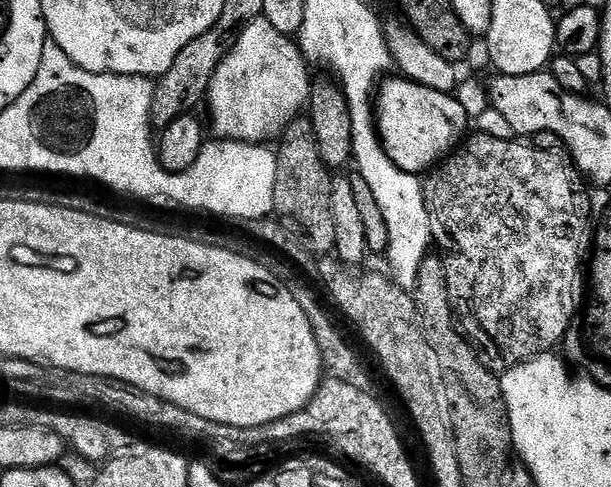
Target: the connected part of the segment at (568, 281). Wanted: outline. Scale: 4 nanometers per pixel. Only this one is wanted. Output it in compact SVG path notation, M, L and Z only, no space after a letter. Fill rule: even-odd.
M480 134L470 135L452 155L440 161L428 173L427 179L424 181L425 205L427 206L427 214L431 222L431 234L436 247L442 248L440 251L448 257L455 268L471 275L477 288L477 305L472 308L472 311L477 316L478 322L481 323L482 330L497 343L498 350L509 359L509 362L534 360L537 356L552 353L556 349L553 347L568 334L573 319L576 316L578 319L579 309L587 296L587 276L586 273L585 276L581 273L581 267L584 264L586 267L587 253L591 248L589 215L593 212L592 206L589 205L589 196L585 193L584 183L586 184L586 181L577 165L574 164L572 156L564 151L544 152L543 150L535 150L532 143L522 142L517 138L504 140L503 138L491 138Z

